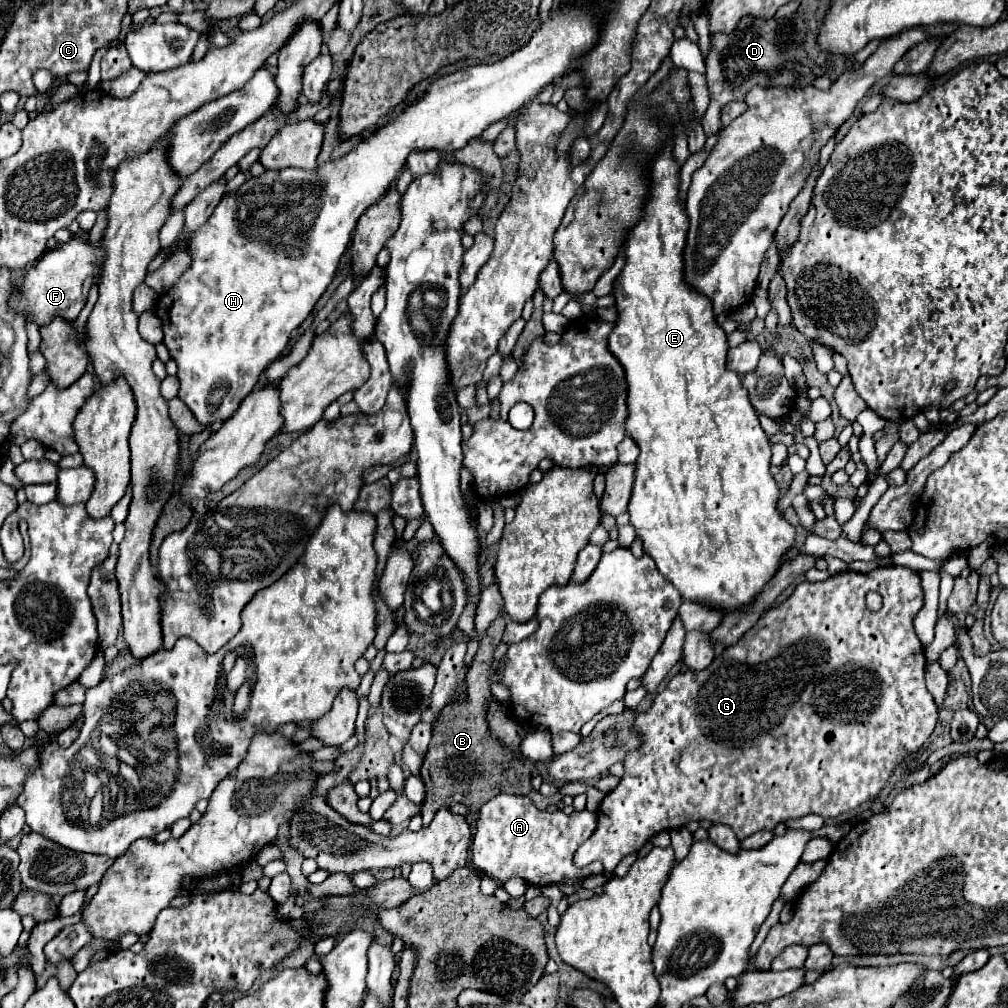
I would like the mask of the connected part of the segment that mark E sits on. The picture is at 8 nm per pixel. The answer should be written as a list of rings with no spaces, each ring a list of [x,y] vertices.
[[[673,139],[665,143],[661,149],[661,155],[653,159],[651,169],[649,169],[649,179],[651,179],[651,191],[649,191],[649,203],[645,205],[645,215],[643,219],[629,231],[627,241],[625,241],[625,255],[627,263],[623,271],[617,277],[617,283],[613,285],[613,293],[617,297],[617,309],[619,309],[619,319],[615,323],[613,333],[609,335],[609,349],[611,353],[621,361],[625,367],[627,383],[629,383],[629,417],[627,417],[627,433],[633,437],[633,441],[639,445],[641,453],[635,463],[637,473],[635,473],[635,485],[633,485],[633,495],[629,503],[629,515],[631,515],[631,525],[637,531],[637,537],[641,537],[645,551],[653,557],[657,563],[659,573],[681,593],[681,599],[693,601],[707,605],[711,609],[717,609],[721,613],[733,613],[739,611],[755,601],[755,597],[763,591],[765,583],[773,579],[773,575],[779,571],[783,557],[789,549],[795,547],[795,537],[797,529],[785,519],[785,515],[777,509],[777,499],[779,499],[779,487],[771,475],[771,445],[763,429],[759,427],[757,421],[757,411],[753,409],[749,401],[747,389],[743,389],[741,379],[733,375],[733,371],[725,371],[725,361],[727,361],[727,337],[721,327],[715,323],[713,307],[709,305],[709,299],[703,295],[697,295],[695,291],[689,291],[681,279],[681,267],[683,267],[683,247],[685,247],[685,233],[687,233],[687,213],[685,207],[677,201],[679,193],[679,165],[673,159]]]

